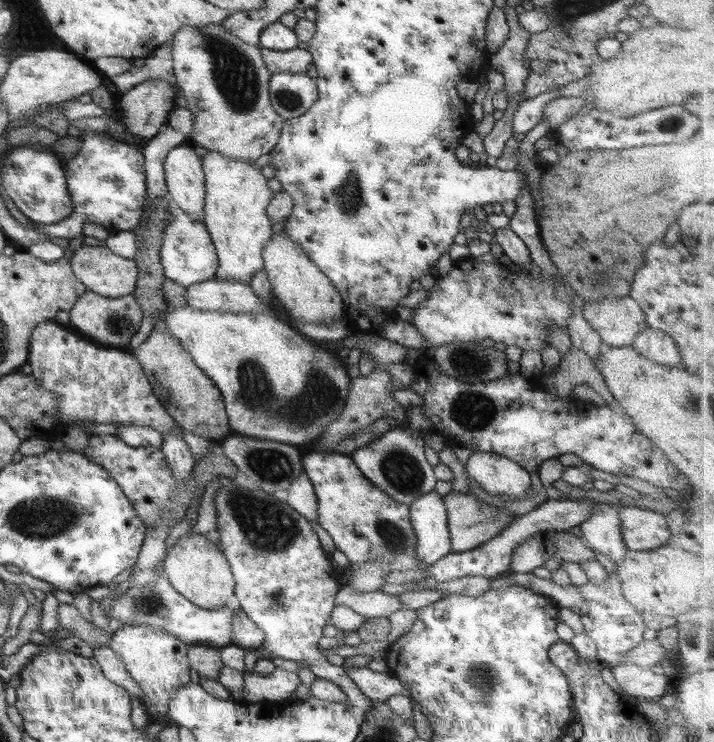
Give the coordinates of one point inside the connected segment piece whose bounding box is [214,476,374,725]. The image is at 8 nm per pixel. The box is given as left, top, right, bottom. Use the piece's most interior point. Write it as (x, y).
(284, 582)

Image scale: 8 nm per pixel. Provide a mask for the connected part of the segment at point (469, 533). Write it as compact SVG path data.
M452 491L442 497L442 503L446 508L452 553L466 553L492 541L508 526L505 516L512 514L505 510L496 522L488 522L483 517L488 504L470 493Z

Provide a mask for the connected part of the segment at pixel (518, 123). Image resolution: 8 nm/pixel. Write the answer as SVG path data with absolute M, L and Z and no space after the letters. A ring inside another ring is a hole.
M553 87L546 93L539 94L534 98L524 98L513 114L512 131L518 134L530 133L540 122L543 116L544 105L560 96L560 87Z

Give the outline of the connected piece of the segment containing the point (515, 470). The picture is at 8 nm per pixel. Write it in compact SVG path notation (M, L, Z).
M474 451L465 467L466 473L489 495L519 499L531 488L531 474L496 453Z

